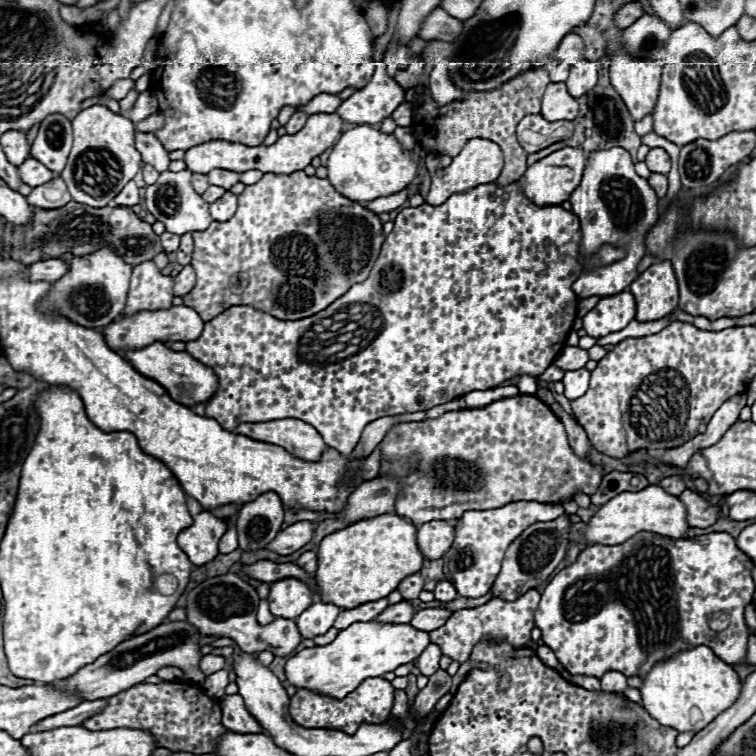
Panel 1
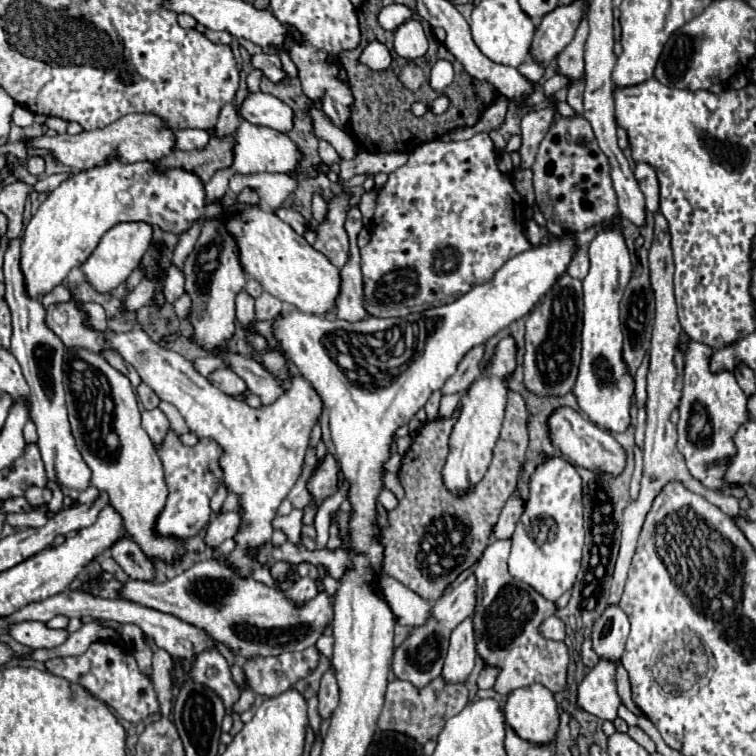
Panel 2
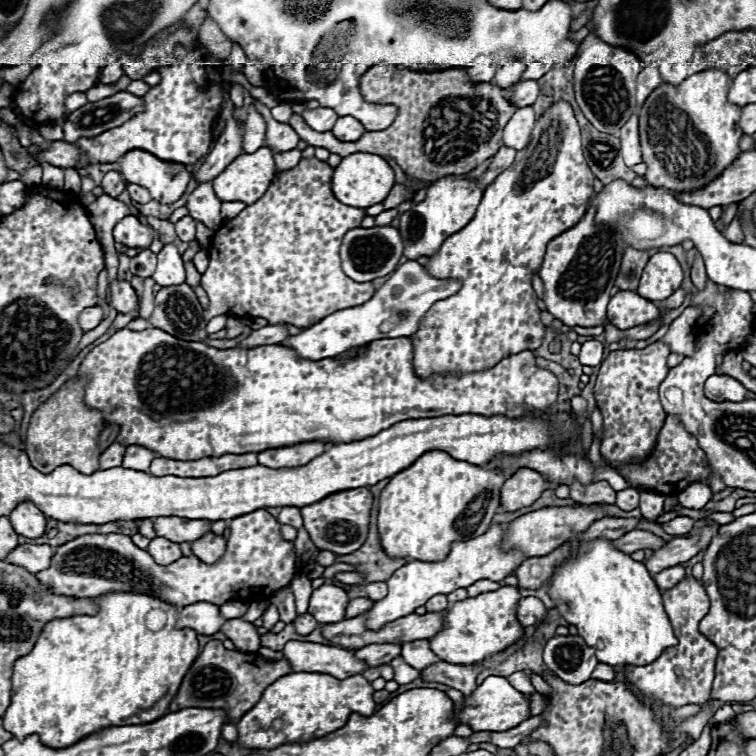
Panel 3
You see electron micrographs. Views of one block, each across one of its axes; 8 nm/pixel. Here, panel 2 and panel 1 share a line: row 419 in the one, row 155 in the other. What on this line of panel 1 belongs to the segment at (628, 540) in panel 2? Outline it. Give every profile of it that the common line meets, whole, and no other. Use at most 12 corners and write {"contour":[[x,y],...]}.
{"contour":[[650,148],[650,172],[668,174],[670,156],[664,148]]}

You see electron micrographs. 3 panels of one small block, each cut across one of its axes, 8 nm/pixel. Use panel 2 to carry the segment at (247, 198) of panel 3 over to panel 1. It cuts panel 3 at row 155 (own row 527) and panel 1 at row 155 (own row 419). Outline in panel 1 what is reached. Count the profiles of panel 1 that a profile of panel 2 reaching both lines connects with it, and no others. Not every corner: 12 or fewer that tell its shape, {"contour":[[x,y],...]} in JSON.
{"contour":[[310,114],[272,146],[210,140],[186,150],[186,168],[206,174],[292,174],[334,146],[344,120]]}

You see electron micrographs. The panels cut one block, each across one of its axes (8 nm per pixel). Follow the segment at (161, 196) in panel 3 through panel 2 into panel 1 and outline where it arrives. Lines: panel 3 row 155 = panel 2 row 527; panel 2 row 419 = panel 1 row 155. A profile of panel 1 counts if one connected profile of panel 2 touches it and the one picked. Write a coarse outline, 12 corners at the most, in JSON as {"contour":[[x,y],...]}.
{"contour":[[90,106],[72,118],[62,178],[106,206],[142,168],[134,122]]}

